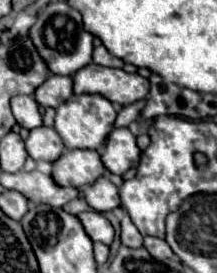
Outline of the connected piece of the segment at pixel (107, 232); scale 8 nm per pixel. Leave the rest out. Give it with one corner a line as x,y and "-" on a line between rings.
95,210
81,212
79,220
83,222
83,228
85,228
87,236
93,242
103,242
103,244
111,244
113,242
115,230
113,230
113,226
109,224
109,220
101,212
95,212

